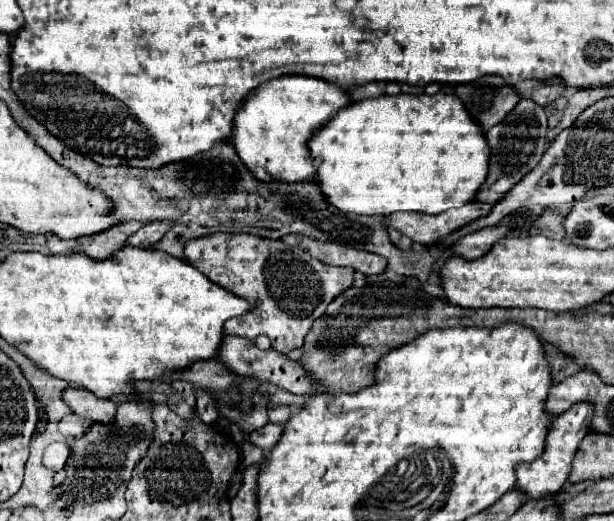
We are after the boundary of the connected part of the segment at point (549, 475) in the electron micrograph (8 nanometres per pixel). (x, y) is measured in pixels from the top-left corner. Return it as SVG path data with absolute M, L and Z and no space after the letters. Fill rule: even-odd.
M590 402L574 404L564 414L556 416L554 418L554 428L550 430L550 434L546 438L544 454L540 458L536 458L534 462L526 462L526 464L518 464L516 466L516 476L518 476L516 486L520 490L524 490L530 498L538 498L542 494L560 490L566 484L568 476L570 476L572 460L574 460L574 454L576 454L582 438L590 432L592 418L594 418L594 406Z

